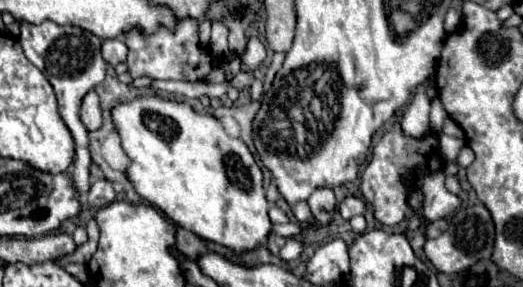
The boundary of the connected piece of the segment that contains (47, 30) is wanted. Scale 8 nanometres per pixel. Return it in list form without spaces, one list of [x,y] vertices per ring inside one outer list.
[[[42,22],[42,24],[26,24],[20,26],[20,44],[24,48],[24,54],[28,60],[48,78],[52,84],[56,98],[58,98],[58,114],[64,120],[66,128],[70,130],[74,144],[76,144],[76,158],[74,158],[74,170],[72,170],[72,182],[80,196],[88,194],[88,172],[90,172],[90,140],[88,130],[84,122],[80,120],[80,104],[82,98],[94,90],[106,76],[106,62],[100,54],[102,40],[94,36],[92,32],[86,32],[76,26],[58,26],[54,22]]]

